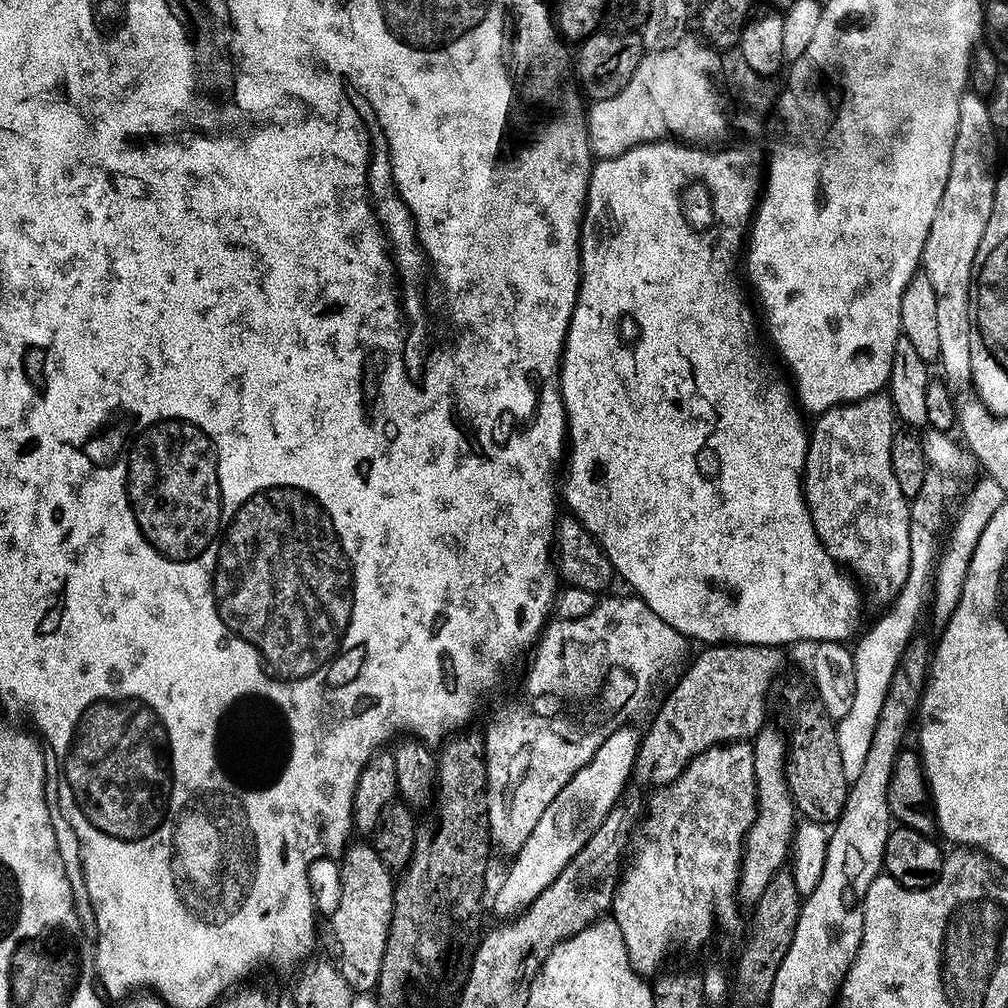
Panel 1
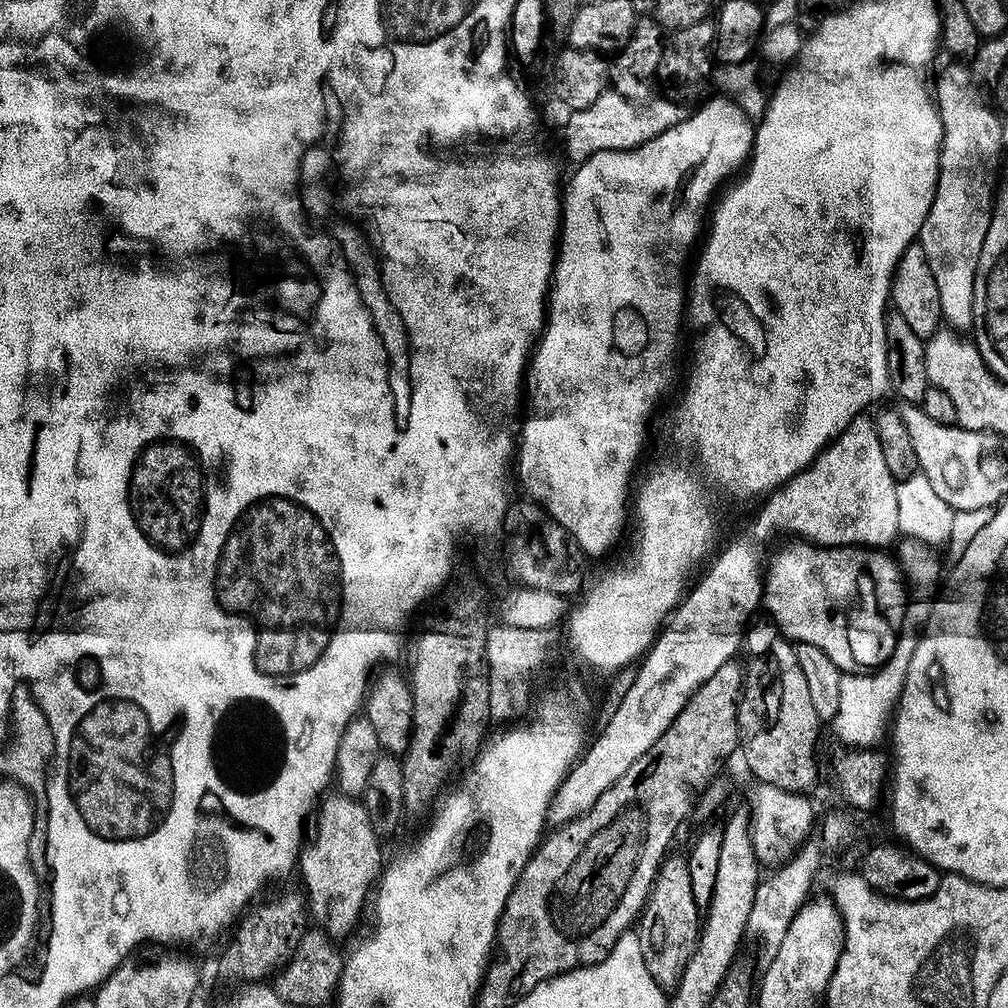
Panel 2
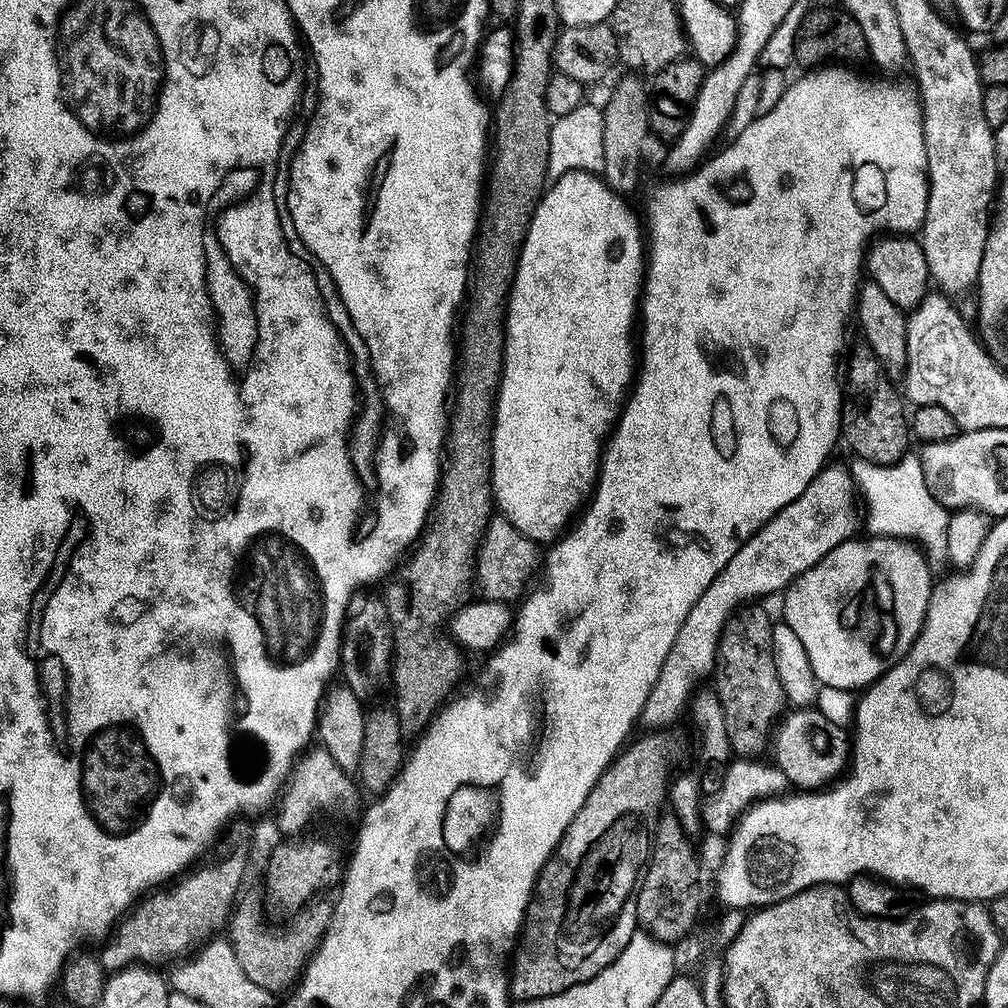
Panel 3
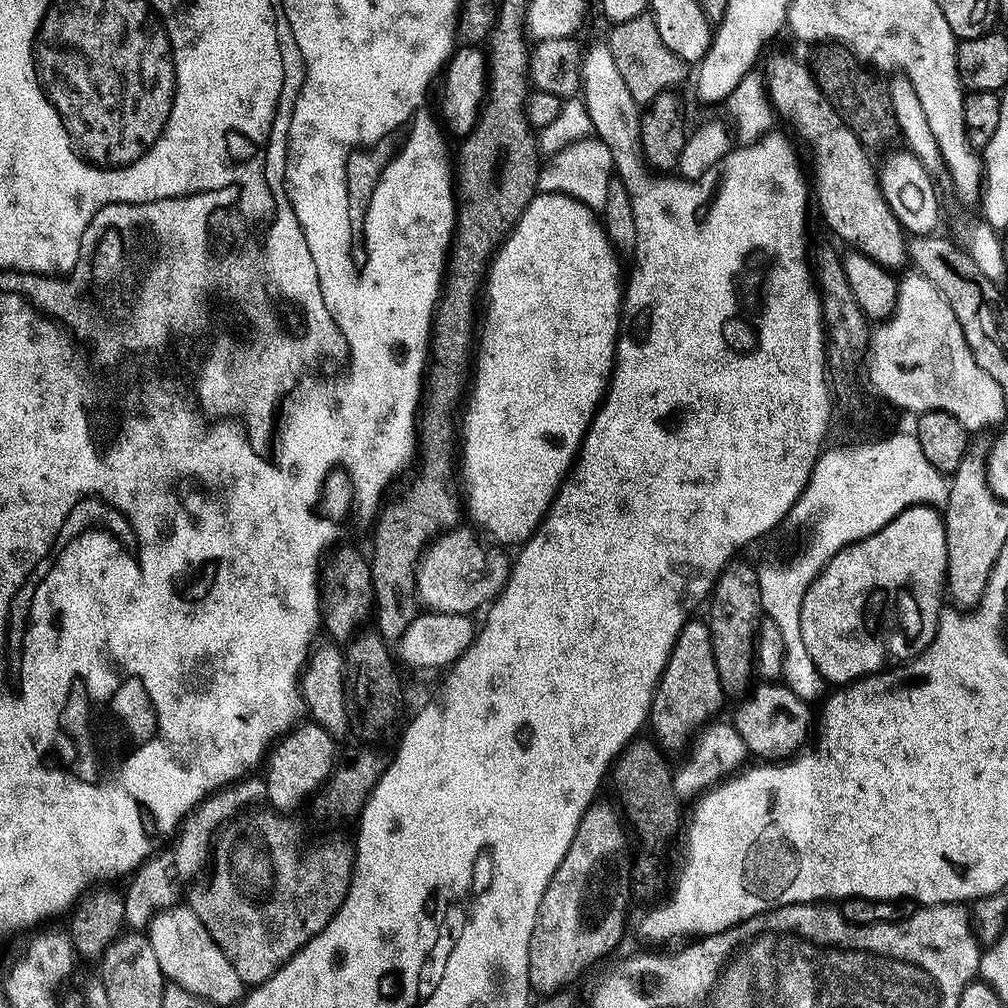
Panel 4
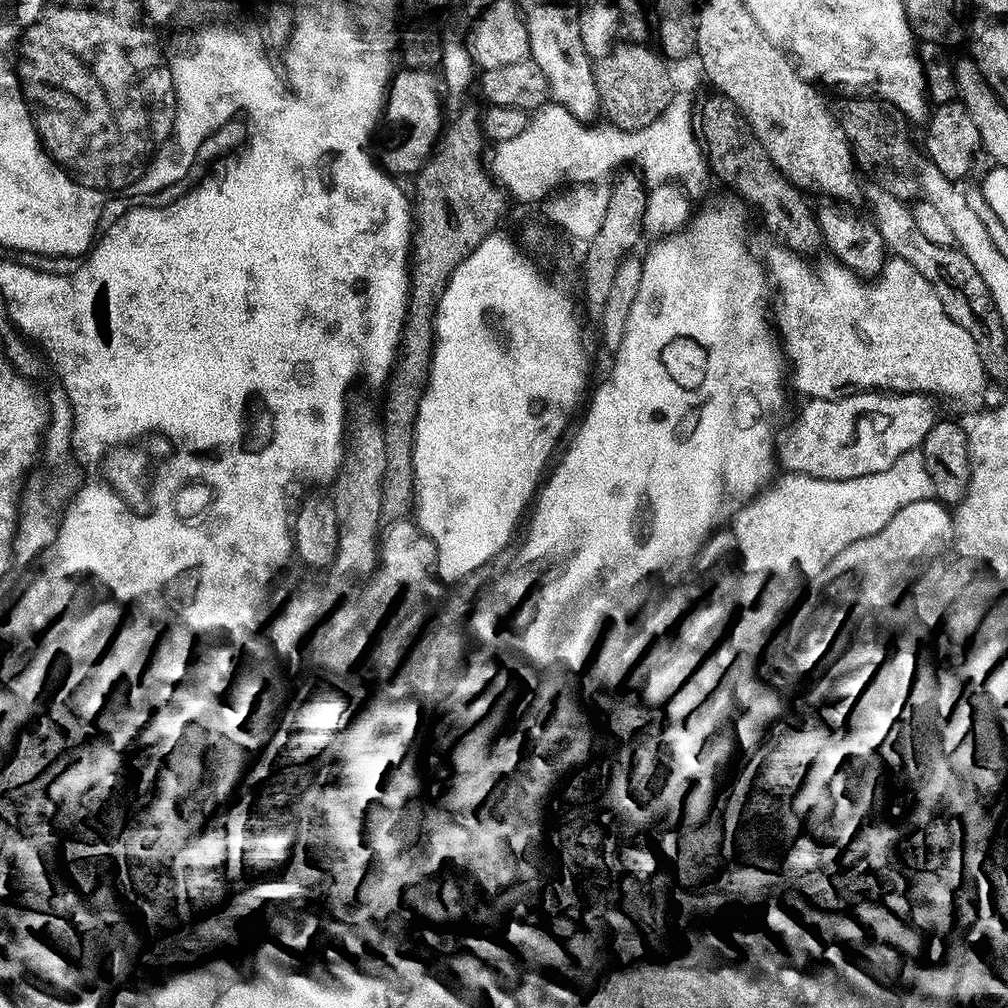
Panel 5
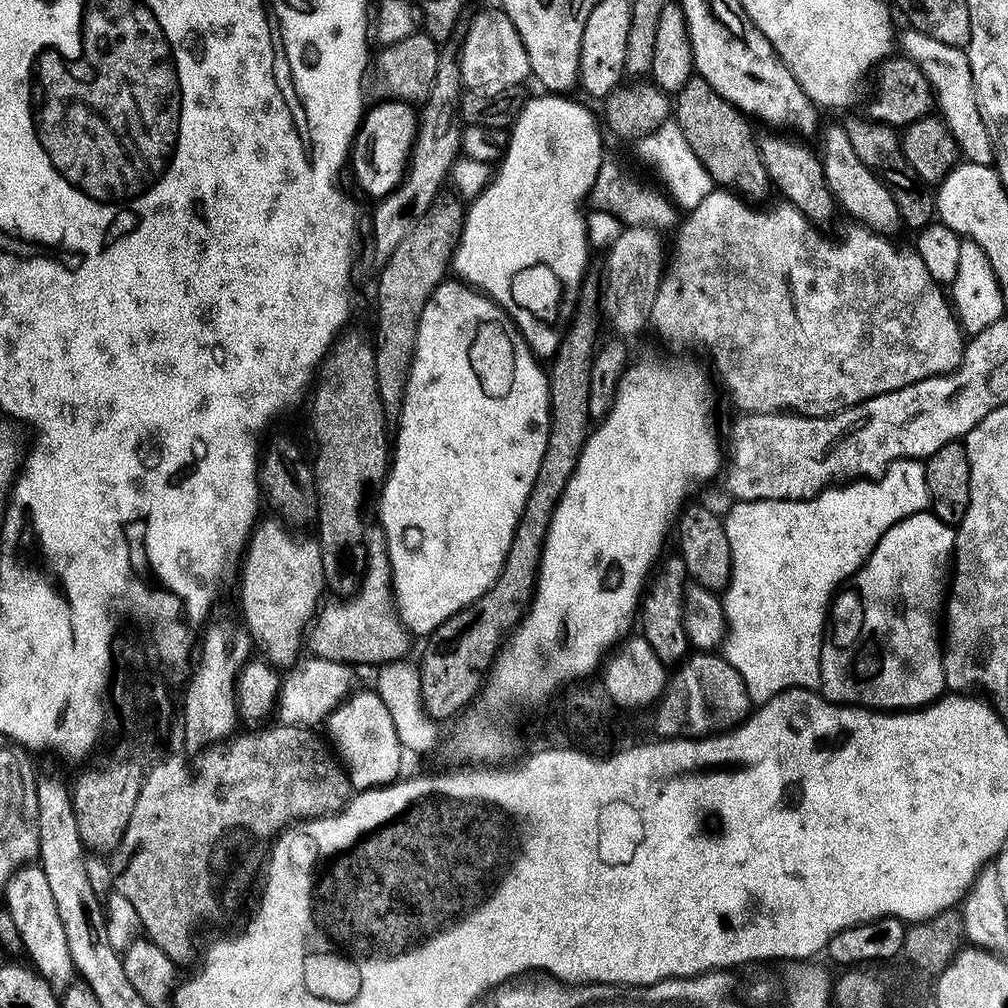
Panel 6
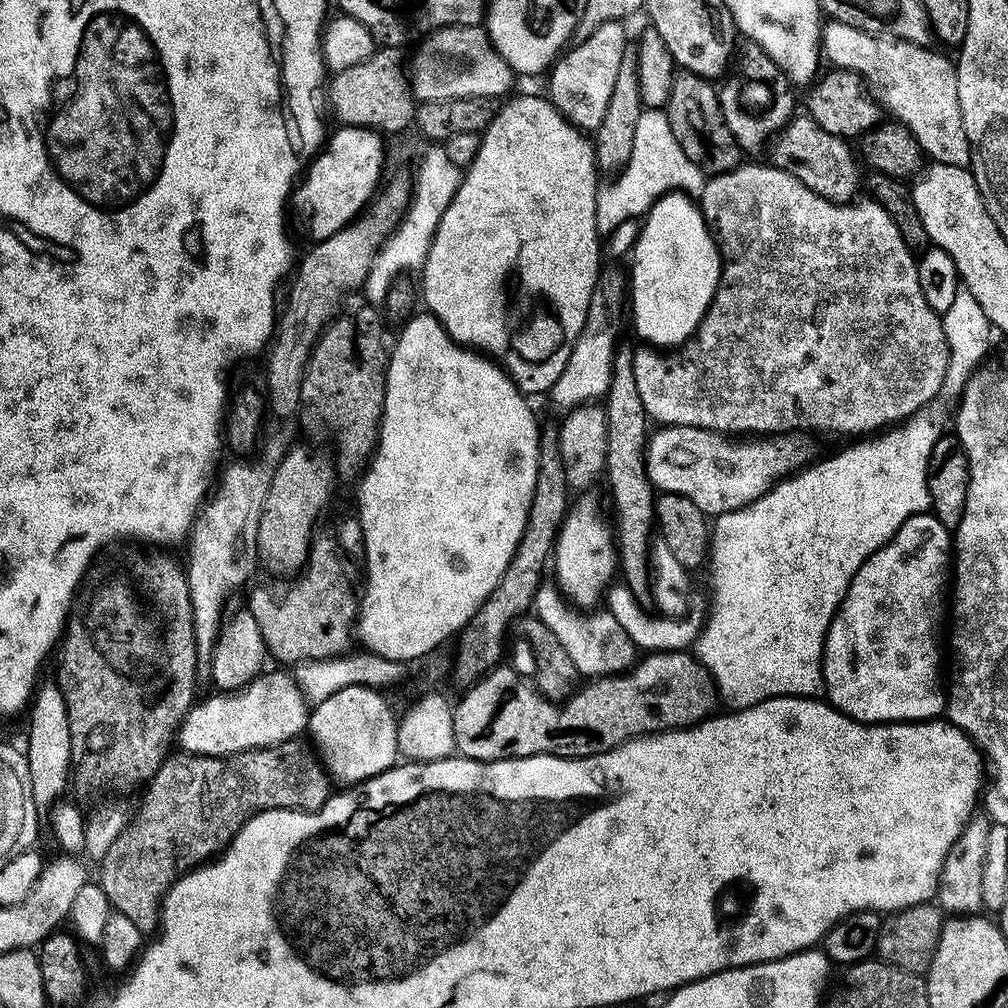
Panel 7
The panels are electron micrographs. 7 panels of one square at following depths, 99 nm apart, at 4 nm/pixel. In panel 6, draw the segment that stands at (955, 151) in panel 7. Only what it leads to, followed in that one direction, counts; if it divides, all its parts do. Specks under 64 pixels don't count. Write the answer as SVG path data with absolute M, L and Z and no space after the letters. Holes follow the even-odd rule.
M909 29L904 31L900 38L903 50L901 53L915 62L930 81L938 112L940 108L939 115L953 134L961 155L967 161L991 165L995 159L995 152L991 149L988 131L977 110L977 96L973 88L973 76L967 51L930 38L921 29Z

